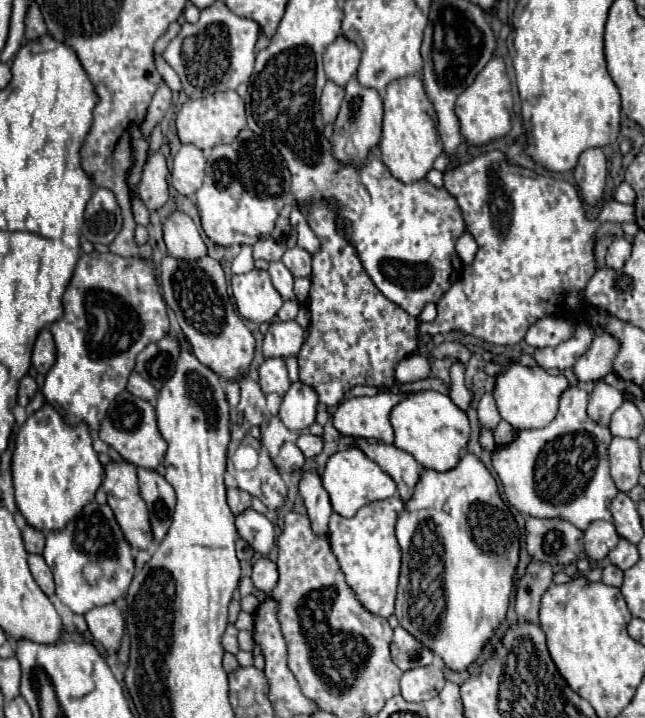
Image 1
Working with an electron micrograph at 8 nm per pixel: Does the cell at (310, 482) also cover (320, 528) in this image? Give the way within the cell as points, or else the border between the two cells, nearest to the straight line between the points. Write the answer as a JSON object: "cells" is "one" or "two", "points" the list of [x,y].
{"cells":"one","points":[[313,509]]}

